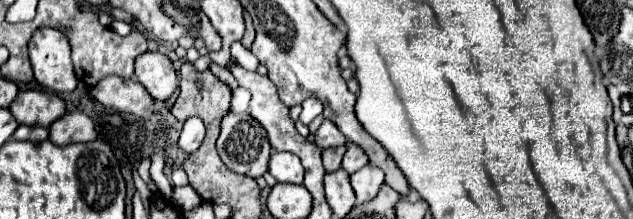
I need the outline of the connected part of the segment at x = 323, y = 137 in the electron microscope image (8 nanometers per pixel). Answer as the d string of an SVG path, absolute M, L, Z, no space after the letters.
M324 120L322 126L318 128L318 132L314 134L314 142L316 142L320 148L332 148L332 146L346 144L346 138L344 138L344 134L336 128L334 122Z

